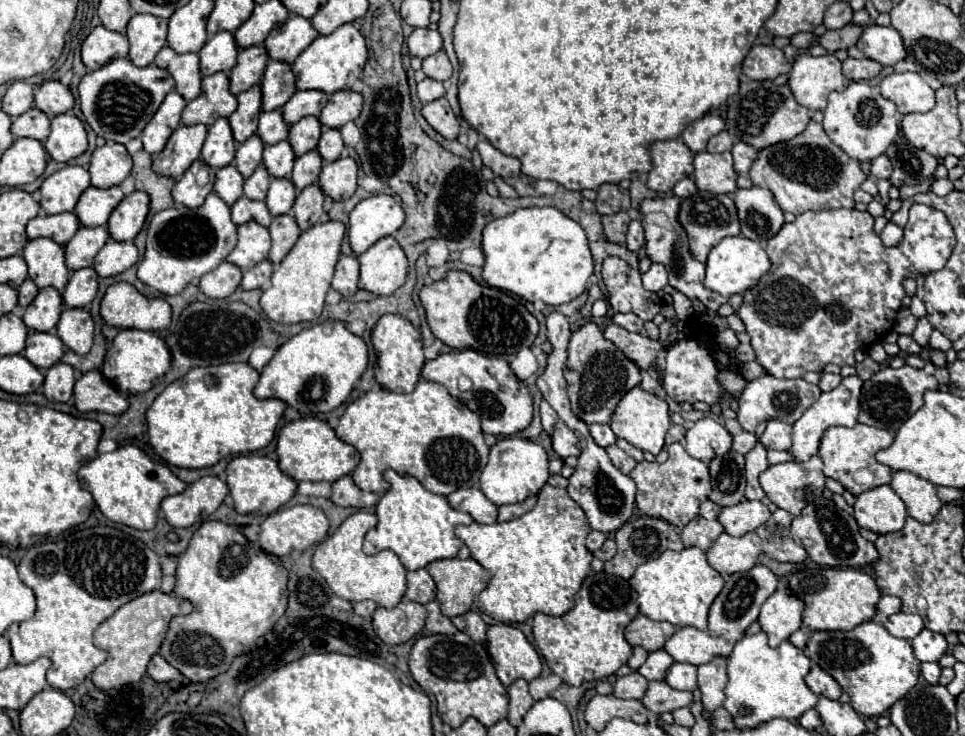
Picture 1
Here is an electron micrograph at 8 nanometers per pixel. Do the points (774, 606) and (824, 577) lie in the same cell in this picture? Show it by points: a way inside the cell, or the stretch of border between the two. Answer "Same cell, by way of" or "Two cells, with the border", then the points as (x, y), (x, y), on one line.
Two cells, with the border (785, 583), (806, 604), (803, 627)

